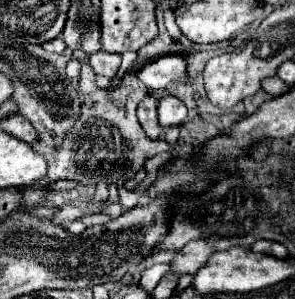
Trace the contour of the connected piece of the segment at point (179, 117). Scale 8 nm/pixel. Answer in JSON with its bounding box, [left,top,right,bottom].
[158,96,186,128]

